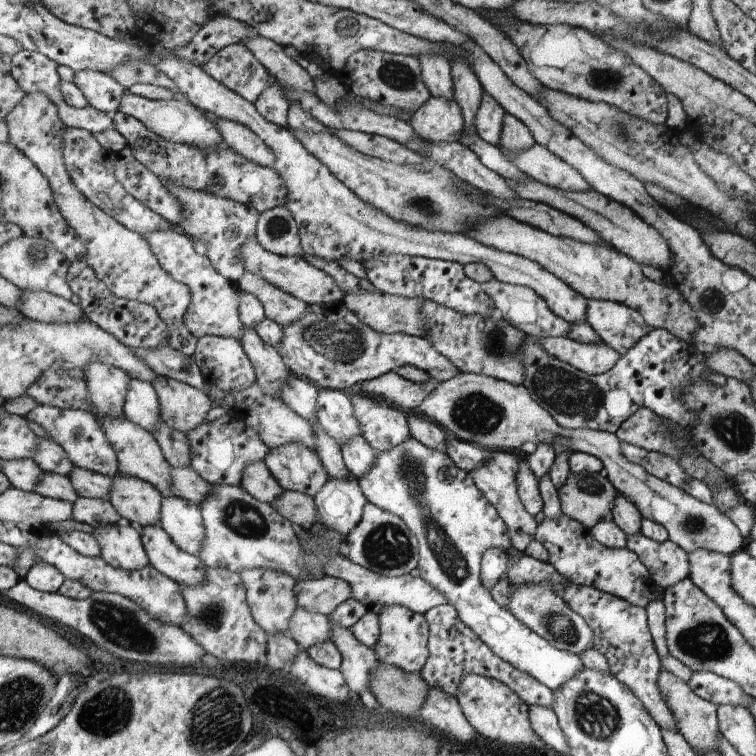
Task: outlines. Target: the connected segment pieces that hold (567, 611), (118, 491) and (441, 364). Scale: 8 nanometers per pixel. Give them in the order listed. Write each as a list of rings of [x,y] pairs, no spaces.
[[[551,583],[521,585],[512,588],[512,595],[507,606],[523,624],[539,633],[545,640],[553,643],[555,648],[580,655],[586,650],[596,648],[597,631],[572,609],[563,595],[554,591]]]
[[[120,470],[111,480],[109,499],[126,521],[146,525],[160,520],[164,494],[151,481]]]
[[[344,302],[309,305],[303,318],[284,327],[282,341],[276,348],[284,358],[285,364],[293,372],[293,375],[308,379],[320,388],[339,389],[344,392],[355,391],[359,383],[376,379],[401,367],[420,368],[441,383],[455,378],[461,373],[453,362],[442,352],[439,352],[439,349],[430,339],[407,333],[380,333],[361,321],[354,312],[349,310],[349,307]]]

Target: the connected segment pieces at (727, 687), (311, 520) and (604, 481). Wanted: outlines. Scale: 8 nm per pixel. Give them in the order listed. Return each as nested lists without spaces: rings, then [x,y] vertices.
[[[694,671],[689,683],[697,696],[711,701],[714,705],[743,705],[743,702],[748,702],[749,696],[737,684],[711,671]]]
[[[285,490],[273,506],[277,512],[303,529],[310,528],[321,521],[314,497],[303,494],[303,492]]]
[[[571,473],[567,482],[558,489],[562,502],[563,513],[575,520],[581,521],[587,528],[593,528],[603,519],[612,517],[618,490],[615,485],[601,474]]]

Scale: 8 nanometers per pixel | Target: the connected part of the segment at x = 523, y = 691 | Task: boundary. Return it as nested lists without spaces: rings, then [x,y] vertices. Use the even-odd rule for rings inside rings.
[[[447,604],[432,608],[426,617],[430,623],[430,638],[428,640],[430,655],[421,673],[430,687],[441,687],[445,692],[456,696],[458,684],[462,682],[462,678],[466,674],[477,673],[487,678],[500,680],[513,692],[516,692],[529,706],[552,706],[554,690],[529,673],[515,668],[514,665],[497,656],[483,642],[478,633],[463,622],[458,610],[453,605]]]

